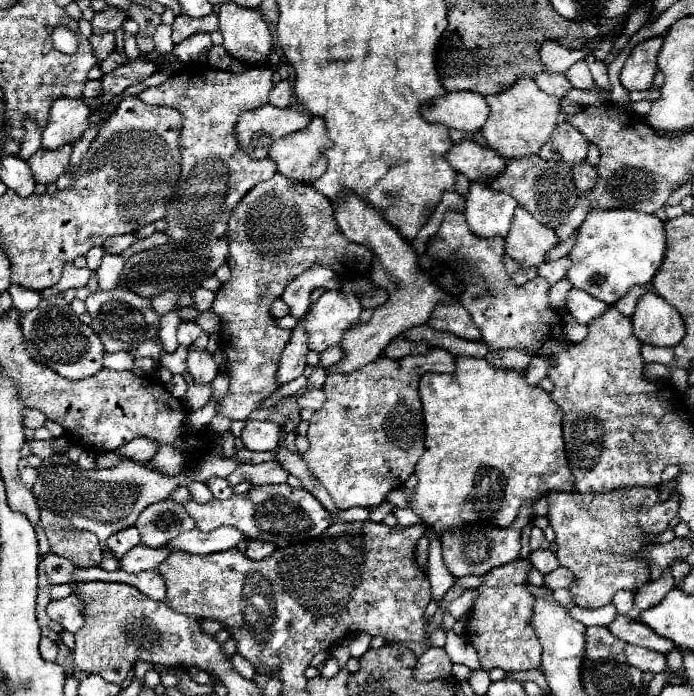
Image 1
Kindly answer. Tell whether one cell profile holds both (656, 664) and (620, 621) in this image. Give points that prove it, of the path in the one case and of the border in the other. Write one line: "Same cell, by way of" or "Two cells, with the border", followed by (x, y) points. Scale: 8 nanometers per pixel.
Two cells, with the border (625, 644), (637, 645), (638, 647), (653, 649), (654, 651), (665, 654)

